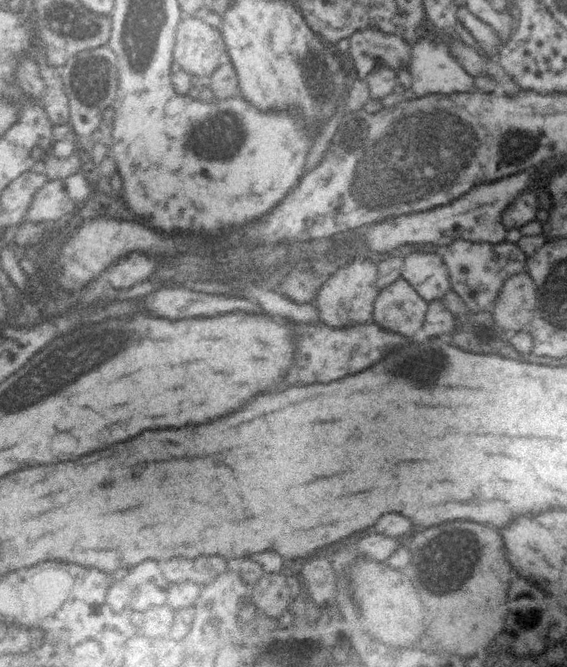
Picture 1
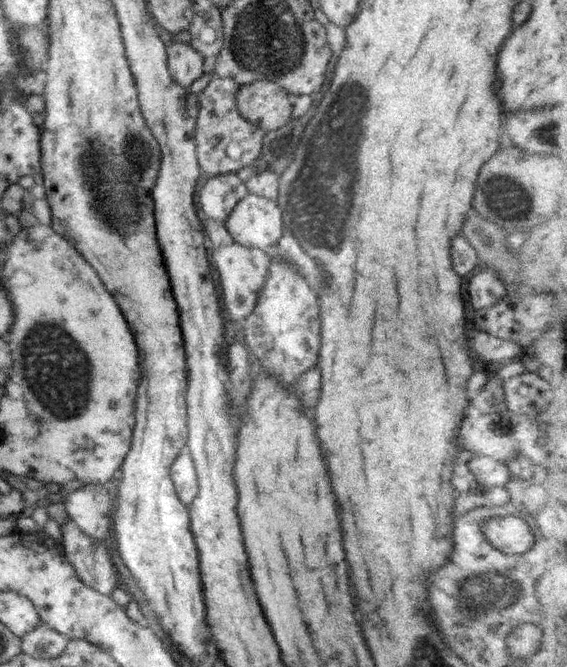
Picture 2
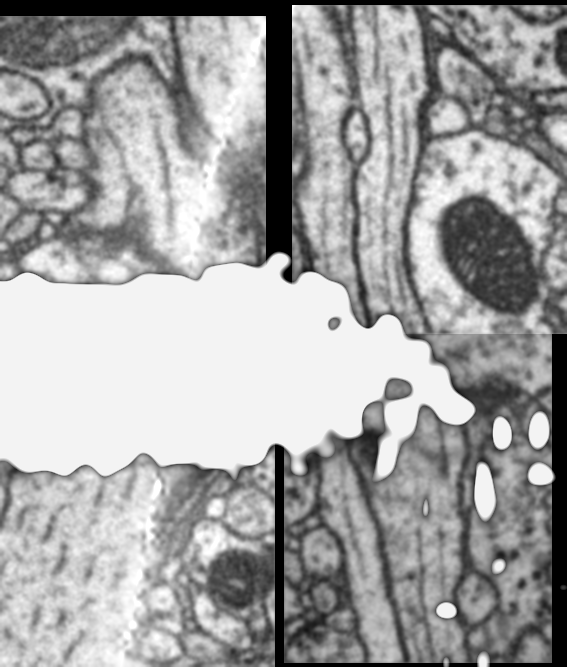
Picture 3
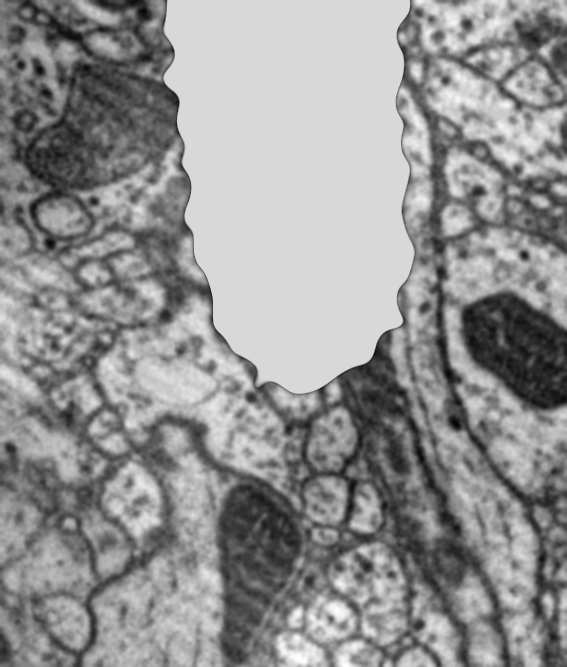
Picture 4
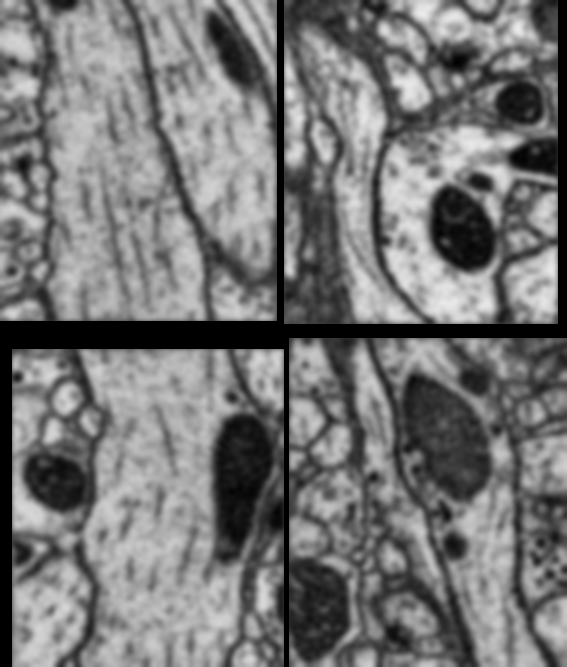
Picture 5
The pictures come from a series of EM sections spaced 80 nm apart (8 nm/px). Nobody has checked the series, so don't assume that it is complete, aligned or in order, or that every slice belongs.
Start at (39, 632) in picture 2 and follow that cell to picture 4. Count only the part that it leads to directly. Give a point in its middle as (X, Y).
(498, 62)

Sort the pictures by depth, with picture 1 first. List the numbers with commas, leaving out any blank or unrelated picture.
1, 5, 2, 3, 4

